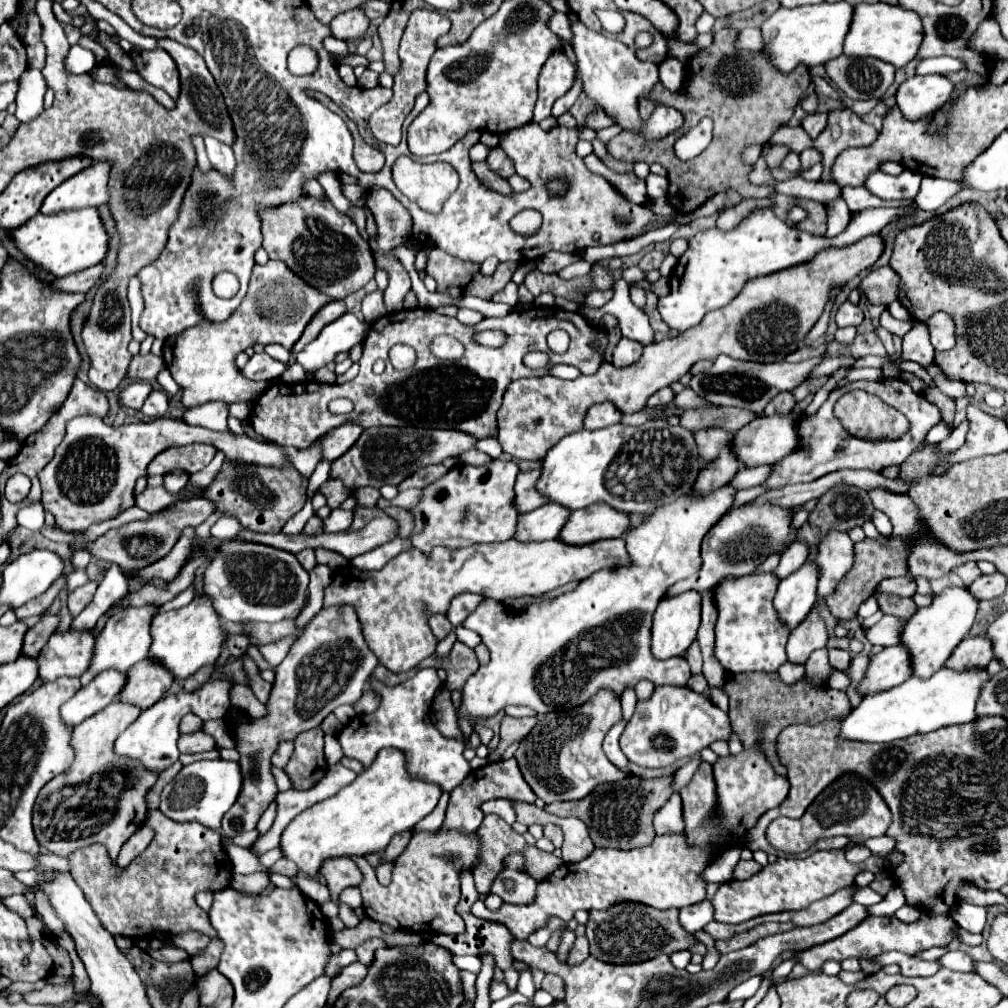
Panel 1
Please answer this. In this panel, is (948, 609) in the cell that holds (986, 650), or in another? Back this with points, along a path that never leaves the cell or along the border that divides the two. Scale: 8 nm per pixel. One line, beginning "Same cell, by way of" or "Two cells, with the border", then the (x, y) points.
Two cells, with the border (943, 667), (946, 660), (956, 649), (956, 646), (969, 635)

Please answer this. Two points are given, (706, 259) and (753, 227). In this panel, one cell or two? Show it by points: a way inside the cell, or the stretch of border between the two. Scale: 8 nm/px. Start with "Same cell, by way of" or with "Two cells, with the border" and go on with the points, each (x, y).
Same cell, by way of (735, 251)

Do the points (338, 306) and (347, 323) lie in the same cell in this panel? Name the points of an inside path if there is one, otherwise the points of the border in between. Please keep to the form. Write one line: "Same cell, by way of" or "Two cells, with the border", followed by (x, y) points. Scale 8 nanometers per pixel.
Two cells, with the border (295, 353), (301, 352), (301, 349), (311, 344), (328, 324), (337, 320), (337, 317), (340, 317), (347, 311)

